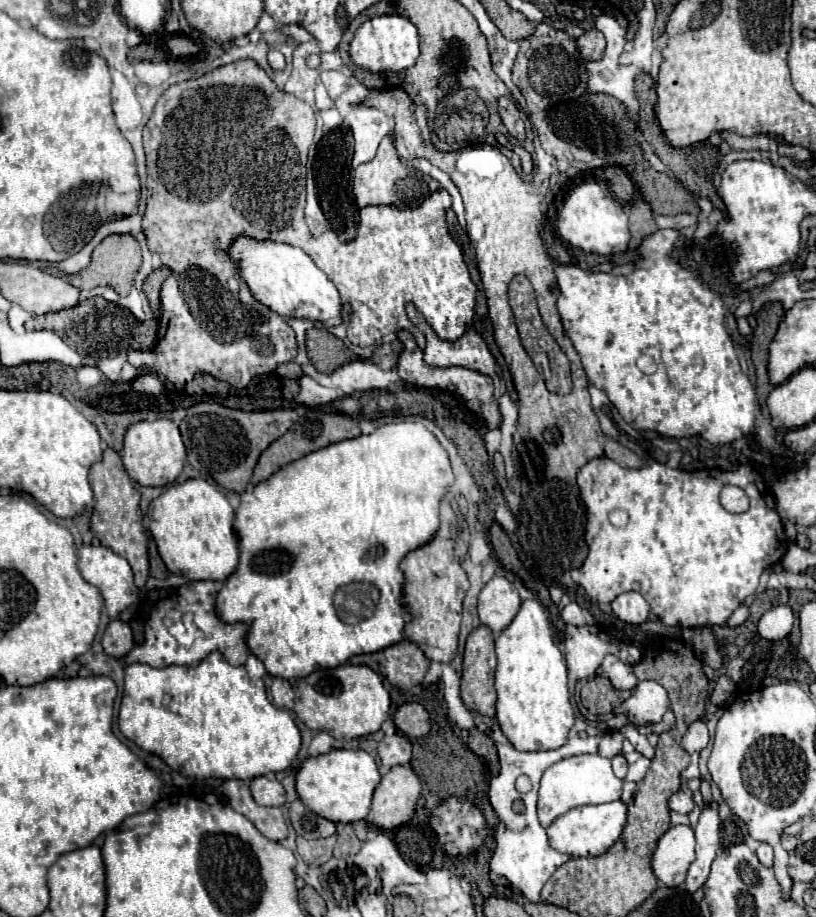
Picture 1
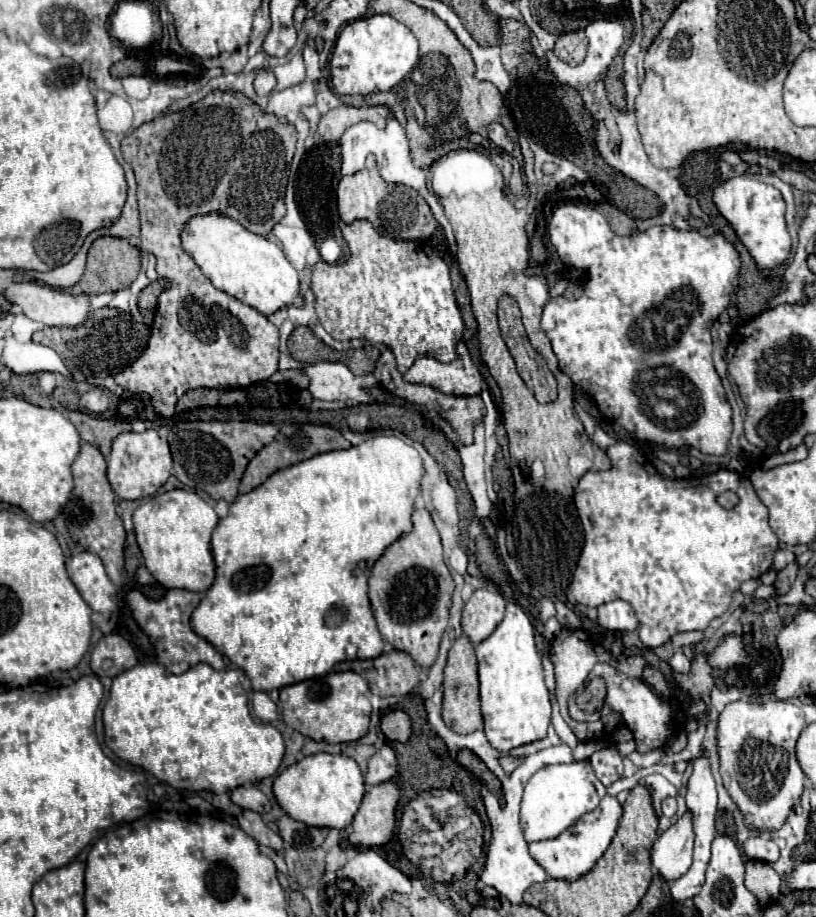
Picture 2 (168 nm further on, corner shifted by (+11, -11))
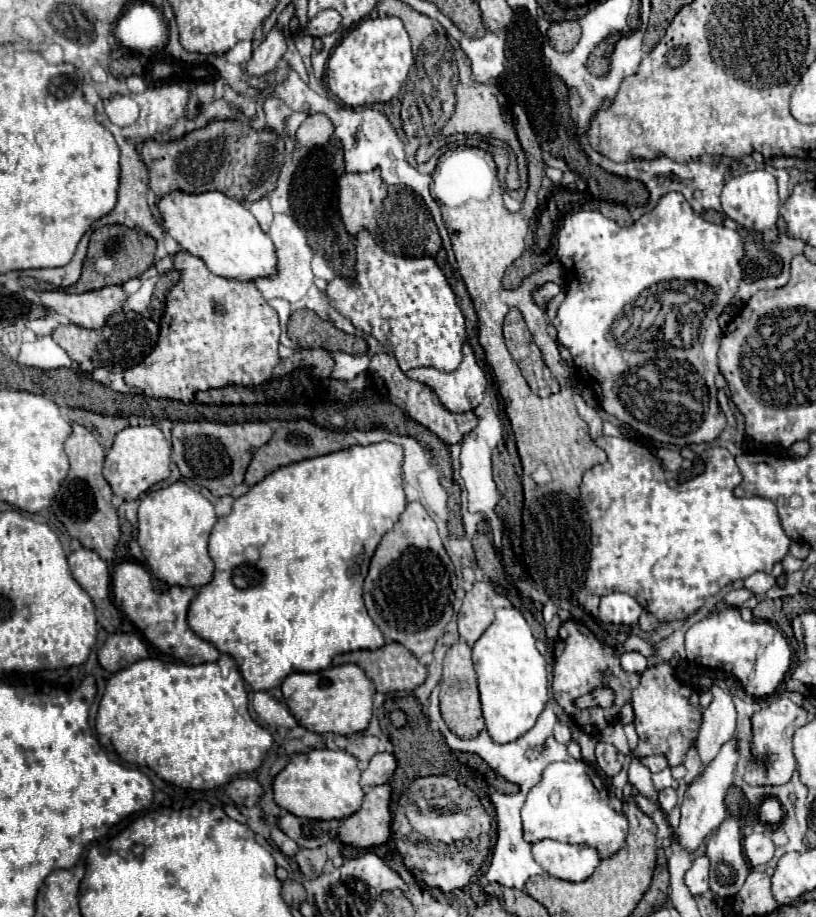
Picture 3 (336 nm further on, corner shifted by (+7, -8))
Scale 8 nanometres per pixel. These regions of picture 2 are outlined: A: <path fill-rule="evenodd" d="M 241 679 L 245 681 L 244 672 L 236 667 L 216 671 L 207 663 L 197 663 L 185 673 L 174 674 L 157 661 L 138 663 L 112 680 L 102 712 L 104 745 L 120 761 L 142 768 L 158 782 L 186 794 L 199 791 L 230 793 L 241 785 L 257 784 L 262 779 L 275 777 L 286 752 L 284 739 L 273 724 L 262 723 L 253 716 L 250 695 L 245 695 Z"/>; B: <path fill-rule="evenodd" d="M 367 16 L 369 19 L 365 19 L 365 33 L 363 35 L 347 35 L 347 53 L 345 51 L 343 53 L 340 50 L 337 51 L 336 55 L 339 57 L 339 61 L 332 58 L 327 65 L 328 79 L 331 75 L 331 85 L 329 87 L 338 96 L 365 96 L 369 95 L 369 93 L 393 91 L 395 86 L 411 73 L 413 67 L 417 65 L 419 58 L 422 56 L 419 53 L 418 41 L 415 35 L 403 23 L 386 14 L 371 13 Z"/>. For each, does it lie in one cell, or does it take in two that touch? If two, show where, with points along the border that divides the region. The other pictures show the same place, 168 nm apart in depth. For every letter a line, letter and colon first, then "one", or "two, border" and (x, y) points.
A: one
B: one

